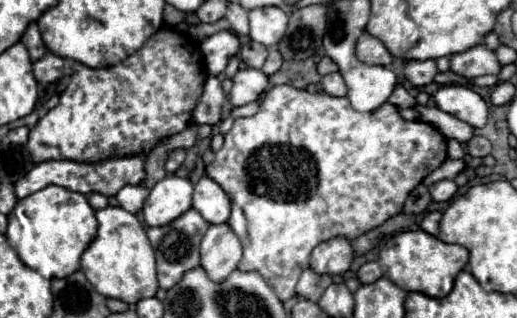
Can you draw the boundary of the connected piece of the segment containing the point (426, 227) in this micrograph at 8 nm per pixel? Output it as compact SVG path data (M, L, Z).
M440 211L428 213L428 215L422 219L422 223L420 223L422 231L426 231L426 233L430 233L430 235L438 235L438 223L440 223L440 219L442 219L442 213L440 213Z

